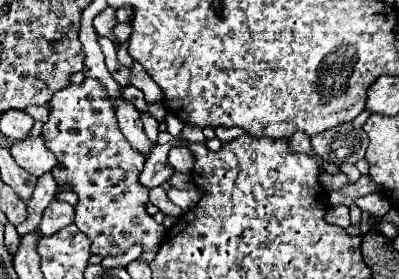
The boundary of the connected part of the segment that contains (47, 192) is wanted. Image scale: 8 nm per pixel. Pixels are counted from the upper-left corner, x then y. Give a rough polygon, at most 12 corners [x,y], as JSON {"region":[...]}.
{"region":[[51,173],[37,179],[37,187],[27,201],[29,217],[17,226],[17,233],[39,227],[43,209],[53,201],[57,183]]}

